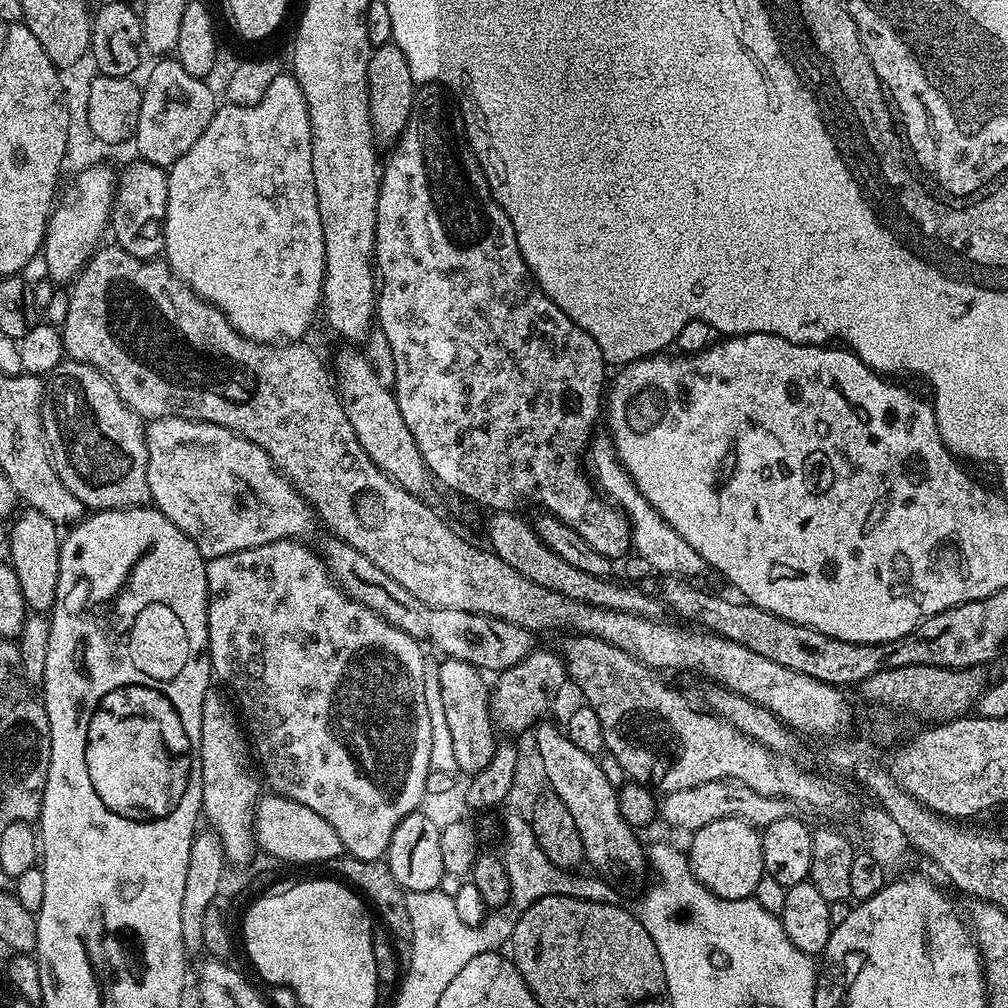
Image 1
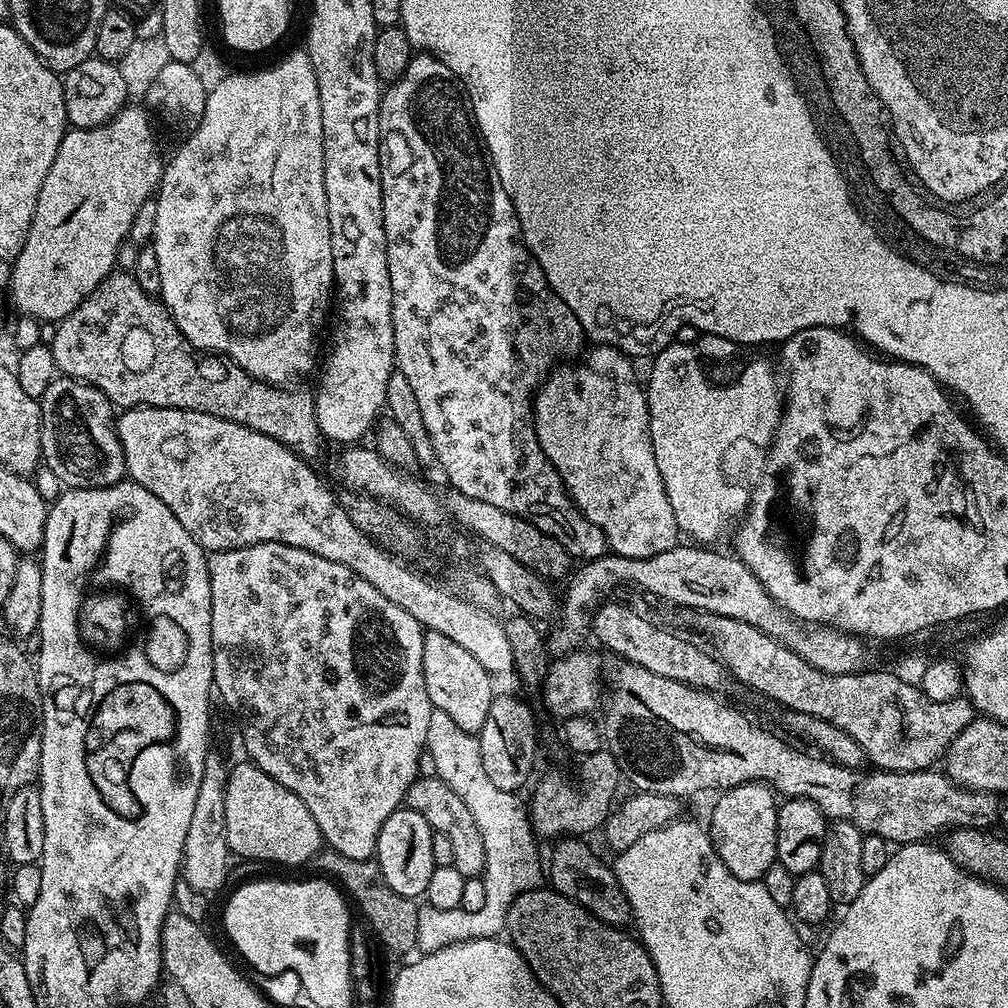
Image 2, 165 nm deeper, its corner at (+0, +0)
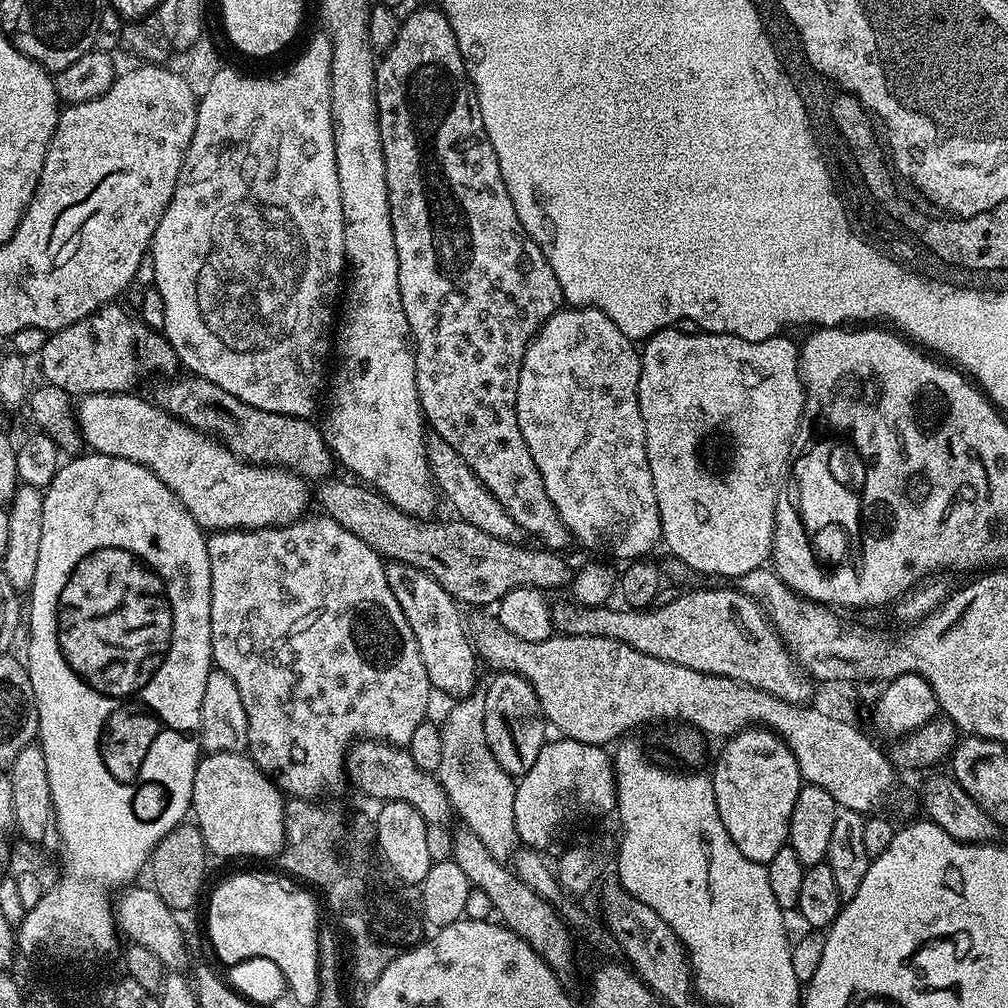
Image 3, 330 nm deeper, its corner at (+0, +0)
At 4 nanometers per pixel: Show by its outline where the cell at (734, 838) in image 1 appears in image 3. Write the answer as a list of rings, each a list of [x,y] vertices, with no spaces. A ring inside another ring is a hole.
[[[763,726],[743,728],[725,744],[728,745],[721,750],[720,757],[716,760],[716,769],[710,772],[714,786],[714,802],[718,806],[722,826],[726,826],[726,834],[734,838],[734,846],[738,846],[738,850],[742,850],[746,858],[767,866],[770,858],[774,858],[774,854],[778,854],[778,850],[782,850],[788,844],[790,814],[794,810],[794,802],[802,787],[798,762],[783,740]]]

